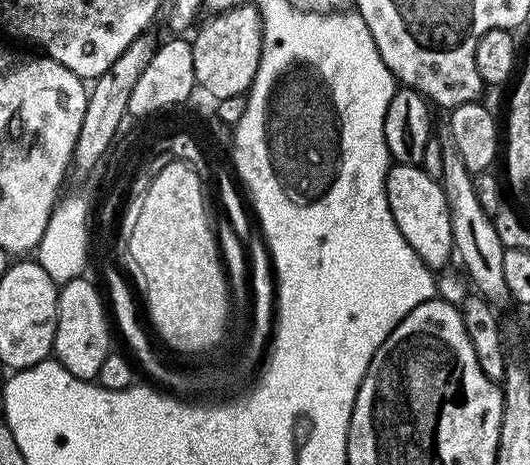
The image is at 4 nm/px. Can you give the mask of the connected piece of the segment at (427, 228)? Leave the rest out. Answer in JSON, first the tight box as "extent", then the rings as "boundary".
{"extent":[385,163,455,269],"boundary":[[[394,163],[385,175],[385,197],[391,218],[395,218],[395,226],[399,226],[399,234],[407,238],[407,246],[411,246],[411,250],[415,250],[415,254],[423,258],[427,267],[444,269],[444,264],[449,259],[452,261],[455,253],[451,234],[451,210],[447,206],[447,194],[443,194],[440,179],[427,174],[418,165]]]}

